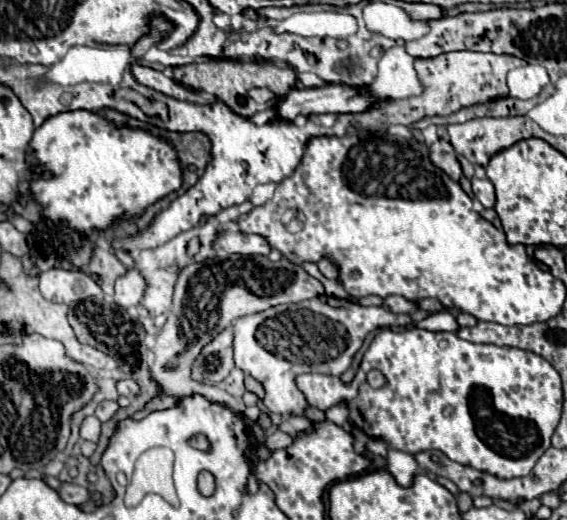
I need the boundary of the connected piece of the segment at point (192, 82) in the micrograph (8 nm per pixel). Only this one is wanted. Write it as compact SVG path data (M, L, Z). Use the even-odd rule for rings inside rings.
M219 59L219 61L211 61L211 63L191 63L191 65L181 65L175 69L175 77L191 89L203 89L211 95L215 95L217 99L221 99L223 103L227 103L235 113L243 115L243 117L251 117L257 113L257 103L249 101L249 91L255 87L267 87L273 93L277 93L279 97L285 97L291 89L295 89L297 85L297 77L295 71L291 67L277 67L273 63L255 63L255 61L233 61L233 59Z

